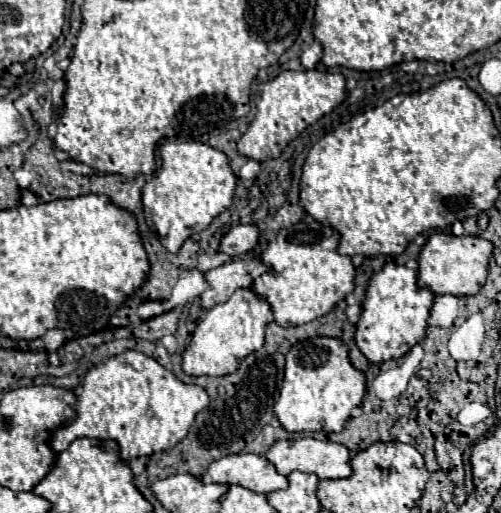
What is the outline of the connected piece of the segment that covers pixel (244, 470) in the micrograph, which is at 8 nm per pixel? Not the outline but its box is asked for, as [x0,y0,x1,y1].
[203,454,287,494]

